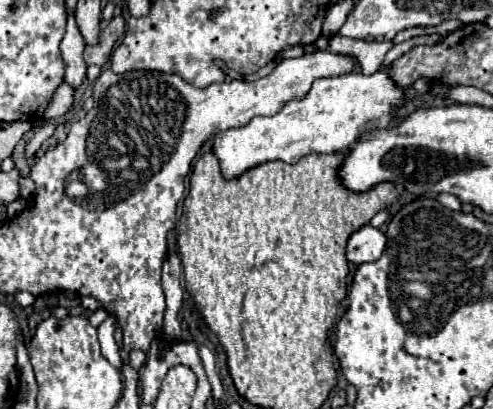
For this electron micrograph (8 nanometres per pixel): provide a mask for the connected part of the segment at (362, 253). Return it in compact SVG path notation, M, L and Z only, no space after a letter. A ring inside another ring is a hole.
M368 224L350 236L348 248L346 248L346 258L354 264L374 262L382 256L384 248L386 248L386 234Z

